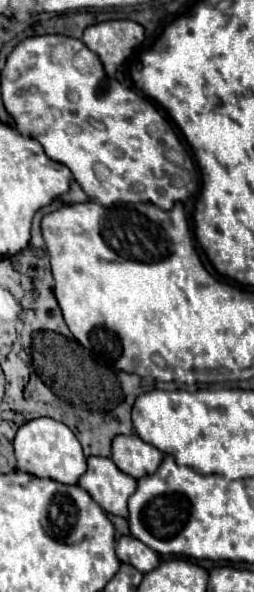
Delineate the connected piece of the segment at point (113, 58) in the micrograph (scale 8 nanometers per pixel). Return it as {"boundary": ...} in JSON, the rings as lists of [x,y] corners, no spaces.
{"boundary":[[[107,20],[89,26],[83,34],[85,46],[101,58],[107,76],[115,76],[117,68],[143,40],[145,30],[133,20]]]}

